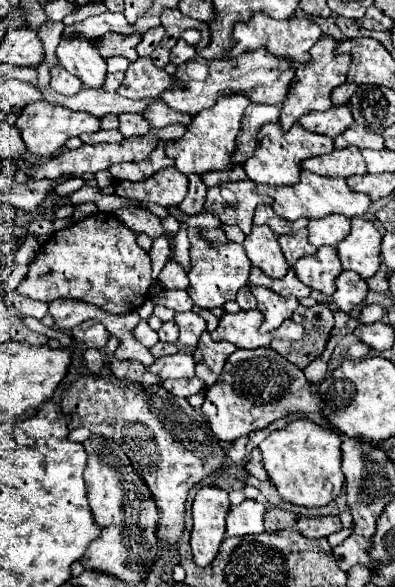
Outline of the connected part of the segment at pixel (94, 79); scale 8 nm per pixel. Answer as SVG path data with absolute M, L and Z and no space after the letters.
M80 38L74 40L64 40L56 48L60 64L74 76L78 76L84 86L100 90L104 86L106 78L106 62L104 58L96 52L96 48Z

